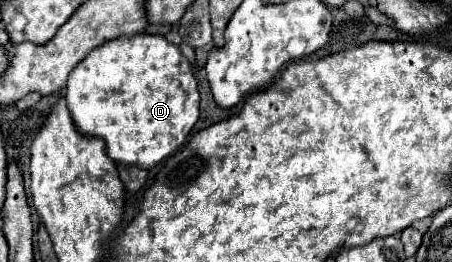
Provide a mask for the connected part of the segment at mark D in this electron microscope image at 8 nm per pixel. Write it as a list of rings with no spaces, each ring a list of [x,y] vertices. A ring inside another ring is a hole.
[[[119,35],[105,45],[93,49],[69,75],[67,105],[73,121],[83,135],[101,137],[107,143],[107,153],[113,161],[123,165],[137,165],[141,169],[155,167],[161,159],[173,155],[191,133],[199,119],[199,89],[193,75],[193,65],[181,49],[169,43],[163,35]]]

